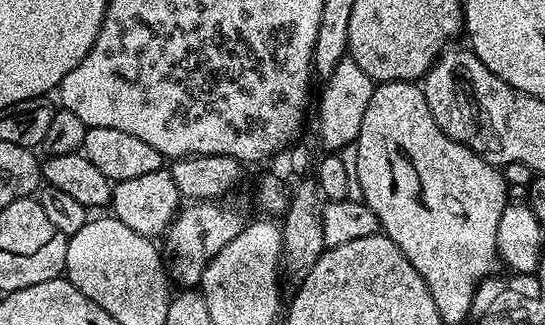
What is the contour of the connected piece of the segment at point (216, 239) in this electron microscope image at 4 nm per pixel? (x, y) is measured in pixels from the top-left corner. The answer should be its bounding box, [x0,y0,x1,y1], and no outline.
[164,200,248,286]

